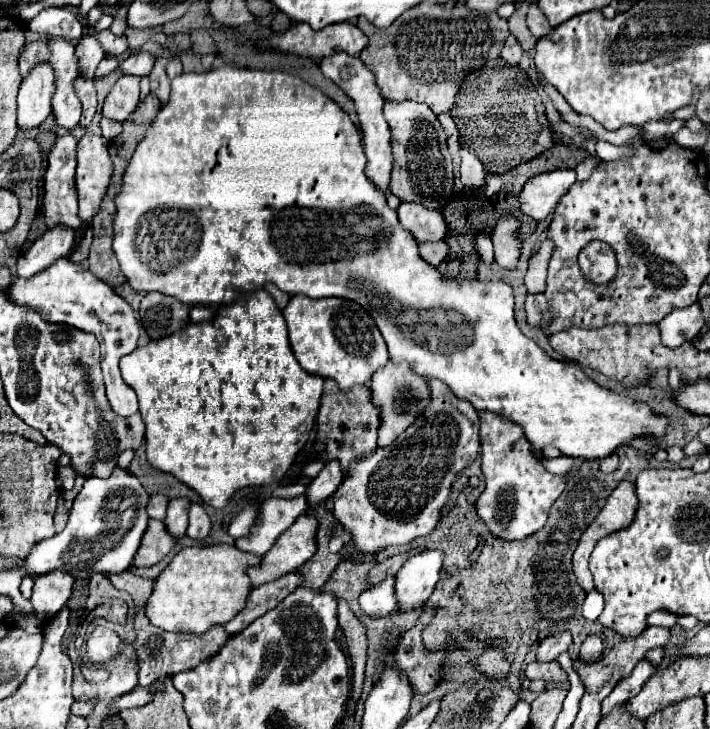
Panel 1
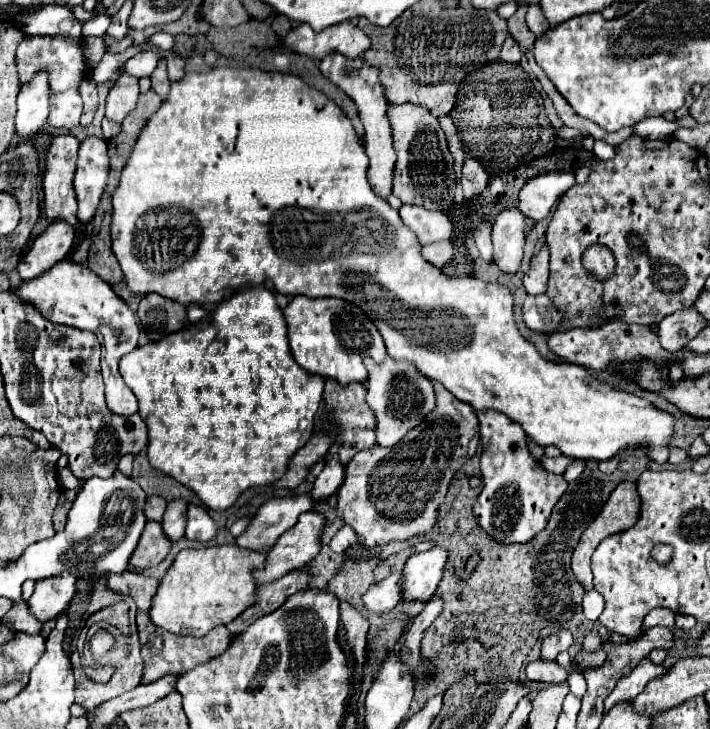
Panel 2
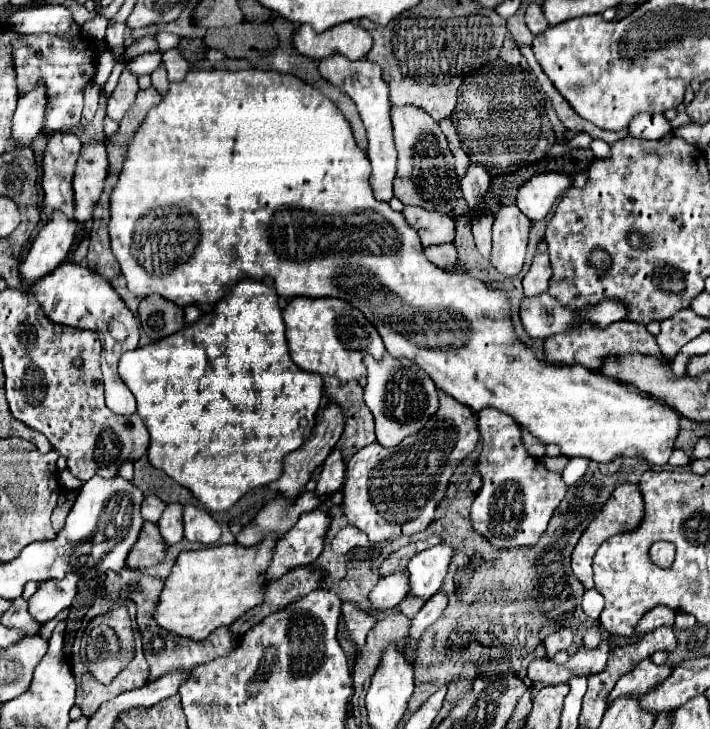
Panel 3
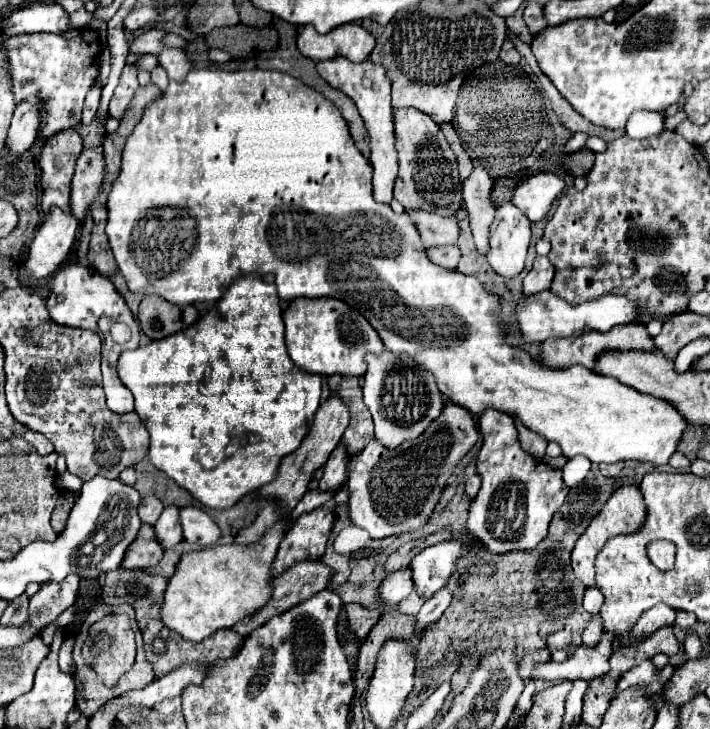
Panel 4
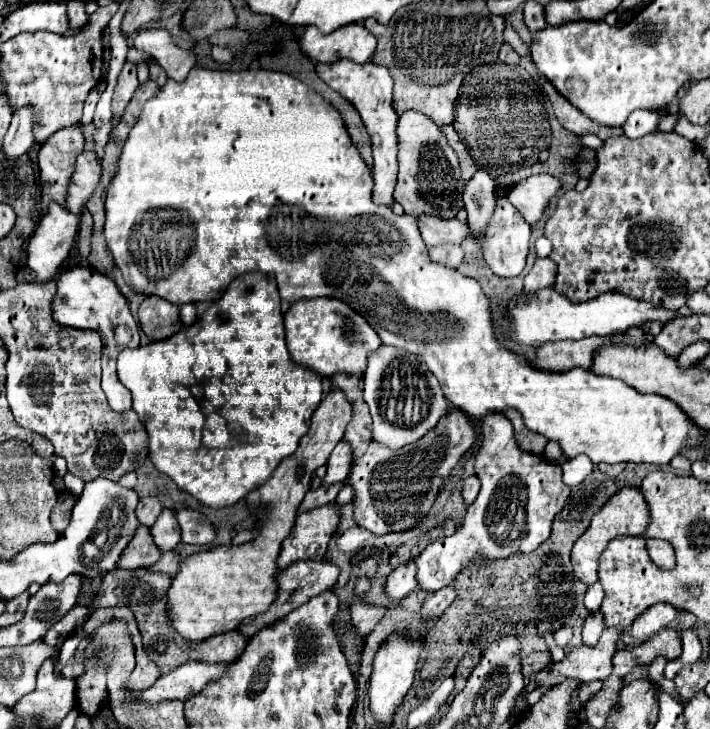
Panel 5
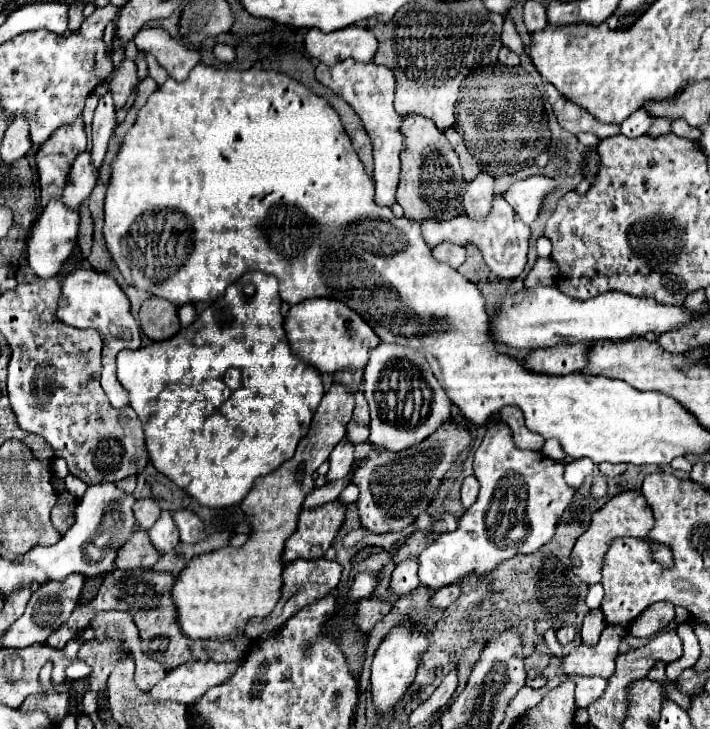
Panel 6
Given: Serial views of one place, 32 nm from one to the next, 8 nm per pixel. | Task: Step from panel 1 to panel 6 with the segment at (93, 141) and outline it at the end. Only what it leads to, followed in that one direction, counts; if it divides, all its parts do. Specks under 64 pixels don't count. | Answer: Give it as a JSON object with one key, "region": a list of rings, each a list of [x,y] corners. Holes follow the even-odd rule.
{"region":[[[90,152],[78,154],[64,190],[64,196],[68,196],[68,208],[78,212],[80,204],[90,196],[96,182],[98,182],[98,168],[92,164],[92,154]]]}

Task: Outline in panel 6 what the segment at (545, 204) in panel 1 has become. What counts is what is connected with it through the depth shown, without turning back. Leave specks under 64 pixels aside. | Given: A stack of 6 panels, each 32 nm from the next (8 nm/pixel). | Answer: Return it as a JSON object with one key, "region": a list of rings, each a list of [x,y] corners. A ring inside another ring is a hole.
{"region":[[[530,176],[526,180],[520,180],[520,182],[512,184],[504,192],[504,198],[526,224],[532,224],[538,218],[540,210],[542,210],[544,198],[548,194],[552,194],[554,188],[556,188],[554,178]]]}

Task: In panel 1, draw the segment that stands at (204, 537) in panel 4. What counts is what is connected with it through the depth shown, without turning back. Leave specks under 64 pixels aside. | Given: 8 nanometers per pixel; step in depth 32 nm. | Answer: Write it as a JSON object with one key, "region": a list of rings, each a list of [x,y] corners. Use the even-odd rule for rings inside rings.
{"region":[[[192,504],[190,506],[190,526],[188,526],[188,536],[192,538],[204,538],[210,530],[210,518],[204,512],[204,508],[200,504]]]}

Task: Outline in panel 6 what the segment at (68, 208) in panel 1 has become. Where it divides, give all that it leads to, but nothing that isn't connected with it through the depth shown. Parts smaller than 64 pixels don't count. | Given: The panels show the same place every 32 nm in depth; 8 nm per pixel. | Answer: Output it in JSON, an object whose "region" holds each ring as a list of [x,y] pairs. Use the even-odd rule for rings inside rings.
{"region":[[[78,118],[70,126],[58,128],[38,150],[36,166],[42,188],[42,206],[50,198],[62,198],[62,192],[68,182],[68,172],[80,152],[86,150],[86,132],[84,122]]]}

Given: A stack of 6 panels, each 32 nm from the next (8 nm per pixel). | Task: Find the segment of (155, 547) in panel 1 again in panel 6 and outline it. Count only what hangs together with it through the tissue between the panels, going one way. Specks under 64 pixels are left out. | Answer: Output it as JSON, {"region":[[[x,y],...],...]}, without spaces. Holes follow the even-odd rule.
{"region":[[[138,528],[130,536],[130,540],[120,548],[116,558],[116,568],[122,568],[122,570],[152,568],[158,558],[160,558],[160,552],[152,548],[152,542],[148,540],[148,532]]]}

